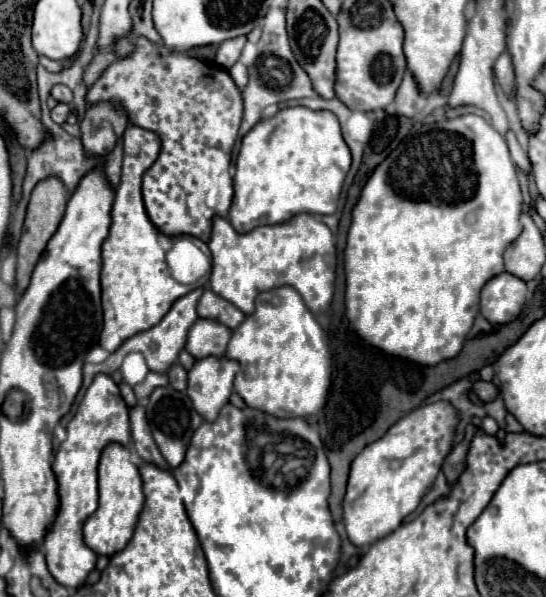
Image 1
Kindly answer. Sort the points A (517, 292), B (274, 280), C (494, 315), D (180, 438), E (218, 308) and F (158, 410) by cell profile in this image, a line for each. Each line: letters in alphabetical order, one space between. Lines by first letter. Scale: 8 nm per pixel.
A C
B
D F
E

